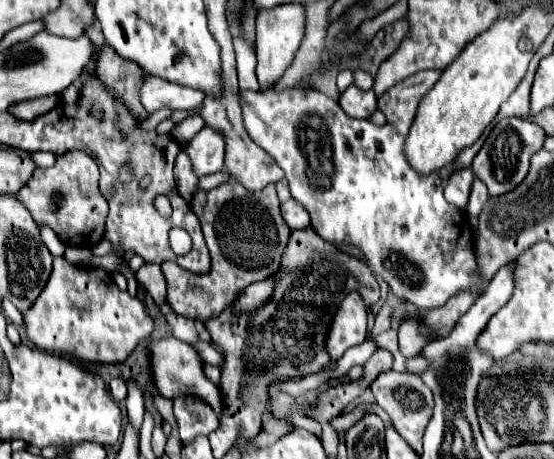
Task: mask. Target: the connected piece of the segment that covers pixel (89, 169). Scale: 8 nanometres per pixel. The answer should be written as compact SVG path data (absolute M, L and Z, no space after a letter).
M69 150L61 154L51 168L37 168L17 196L27 206L33 220L49 226L65 244L93 248L104 237L109 208L99 190L99 168L83 150Z

